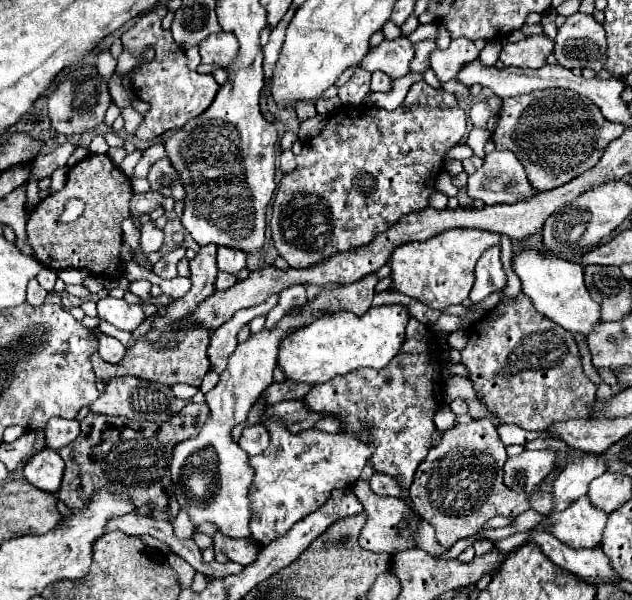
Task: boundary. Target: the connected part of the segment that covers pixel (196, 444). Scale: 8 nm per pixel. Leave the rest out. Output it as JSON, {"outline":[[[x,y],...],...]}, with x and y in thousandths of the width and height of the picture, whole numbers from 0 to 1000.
{"outline":[[[587,455],[552,475],[508,482],[498,498],[486,502],[467,525],[451,525],[432,548],[413,548],[410,555],[394,558],[391,568],[377,573],[362,597],[358,617],[348,625],[340,655],[324,658],[334,682],[331,702],[312,728],[283,738],[274,752],[271,792],[277,805],[277,828],[286,838],[286,848],[296,848],[305,875],[334,868],[353,892],[403,905],[394,885],[394,812],[400,802],[400,782],[394,778],[394,758],[366,732],[366,715],[391,698],[394,682],[410,665],[413,652],[432,638],[432,615],[438,612],[438,585],[445,565],[511,525],[530,525],[536,518],[574,525],[587,512],[597,472],[597,458]]]}

